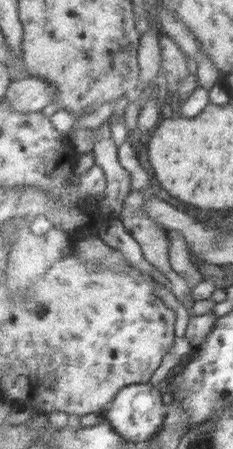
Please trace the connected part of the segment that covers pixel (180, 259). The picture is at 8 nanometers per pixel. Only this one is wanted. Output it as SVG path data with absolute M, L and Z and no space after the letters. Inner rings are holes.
M168 229L167 238L171 268L187 281L189 287L197 287L205 277L201 274L200 268L190 259L191 254L186 238L174 229Z

